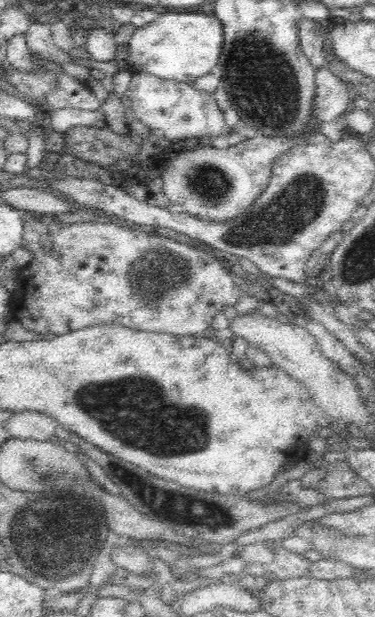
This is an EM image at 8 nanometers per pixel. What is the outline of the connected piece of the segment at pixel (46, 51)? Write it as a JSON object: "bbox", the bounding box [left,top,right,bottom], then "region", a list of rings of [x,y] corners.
{"bbox":[24,19,72,62],"region":[[[33,19],[24,36],[30,52],[45,56],[51,62],[71,62],[72,55],[54,44],[51,31],[45,21]]]}

